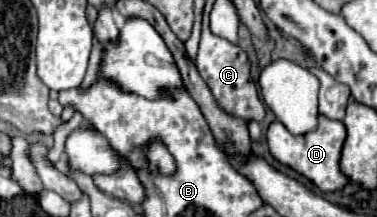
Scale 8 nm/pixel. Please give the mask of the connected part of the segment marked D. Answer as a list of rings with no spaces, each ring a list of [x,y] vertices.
[[[320,116],[318,128],[308,132],[308,134],[302,134],[302,136],[294,136],[280,122],[272,122],[266,138],[268,138],[270,152],[278,162],[290,166],[292,170],[296,170],[298,174],[308,178],[322,192],[342,190],[350,182],[344,176],[344,172],[340,170],[340,154],[342,154],[342,146],[344,146],[344,140],[346,140],[346,126],[342,122],[326,120],[326,116]]]

